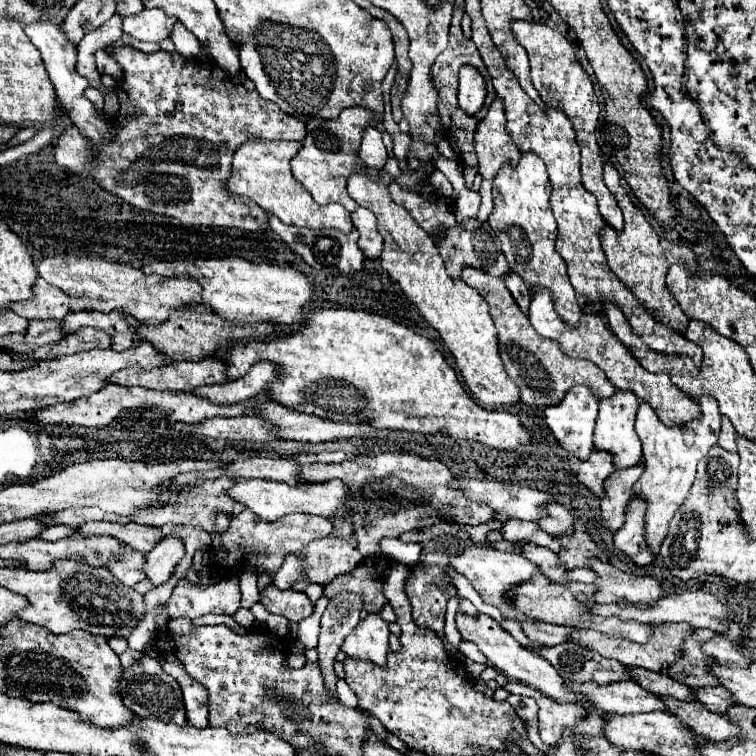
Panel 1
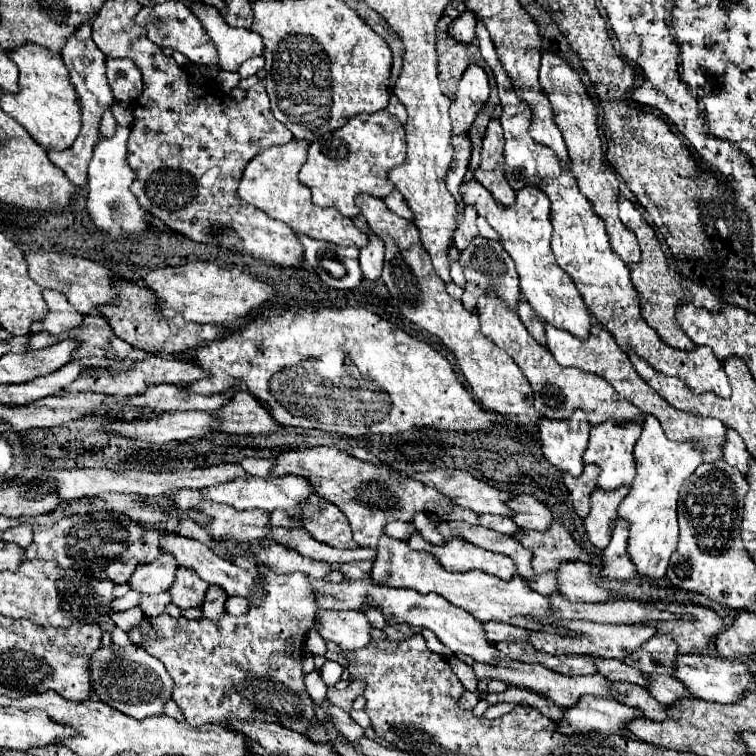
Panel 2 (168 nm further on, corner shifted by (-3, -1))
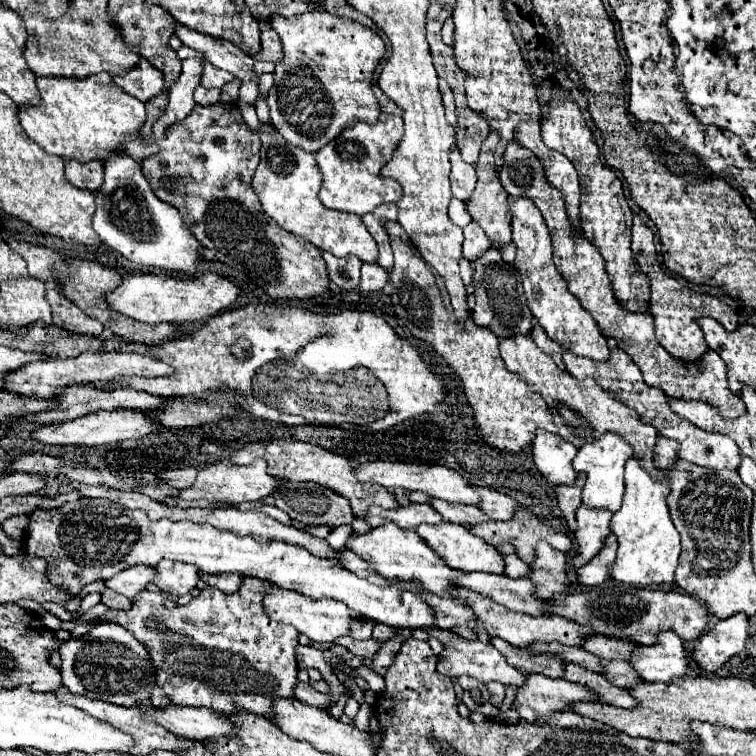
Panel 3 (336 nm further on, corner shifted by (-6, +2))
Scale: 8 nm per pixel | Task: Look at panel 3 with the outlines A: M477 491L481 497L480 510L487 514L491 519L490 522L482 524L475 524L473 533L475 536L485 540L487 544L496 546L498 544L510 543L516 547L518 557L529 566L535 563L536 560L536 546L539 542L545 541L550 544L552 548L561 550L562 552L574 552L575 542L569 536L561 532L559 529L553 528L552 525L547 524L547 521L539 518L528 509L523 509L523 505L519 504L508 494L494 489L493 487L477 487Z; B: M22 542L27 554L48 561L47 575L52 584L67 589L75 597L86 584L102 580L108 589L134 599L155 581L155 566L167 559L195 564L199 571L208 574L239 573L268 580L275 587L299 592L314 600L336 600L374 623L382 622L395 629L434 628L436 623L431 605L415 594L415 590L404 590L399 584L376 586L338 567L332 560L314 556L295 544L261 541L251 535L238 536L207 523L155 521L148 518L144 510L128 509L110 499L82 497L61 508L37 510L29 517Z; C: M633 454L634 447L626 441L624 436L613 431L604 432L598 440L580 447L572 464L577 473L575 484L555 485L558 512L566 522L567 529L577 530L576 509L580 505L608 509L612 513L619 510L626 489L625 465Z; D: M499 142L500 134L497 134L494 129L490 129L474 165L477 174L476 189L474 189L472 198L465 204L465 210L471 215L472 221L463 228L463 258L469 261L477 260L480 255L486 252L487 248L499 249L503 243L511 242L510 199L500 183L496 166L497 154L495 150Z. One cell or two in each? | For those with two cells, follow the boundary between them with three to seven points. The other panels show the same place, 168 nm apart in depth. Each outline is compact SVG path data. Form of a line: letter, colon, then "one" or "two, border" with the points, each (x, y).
A: two, border (522, 509), (512, 519), (493, 519), (491, 521)
B: two, border (154, 567), (138, 563), (122, 569), (104, 580)
C: two, border (577, 473), (583, 472), (585, 474), (584, 485), (581, 489), (582, 504)
D: two, border (472, 219), (483, 230), (491, 246)

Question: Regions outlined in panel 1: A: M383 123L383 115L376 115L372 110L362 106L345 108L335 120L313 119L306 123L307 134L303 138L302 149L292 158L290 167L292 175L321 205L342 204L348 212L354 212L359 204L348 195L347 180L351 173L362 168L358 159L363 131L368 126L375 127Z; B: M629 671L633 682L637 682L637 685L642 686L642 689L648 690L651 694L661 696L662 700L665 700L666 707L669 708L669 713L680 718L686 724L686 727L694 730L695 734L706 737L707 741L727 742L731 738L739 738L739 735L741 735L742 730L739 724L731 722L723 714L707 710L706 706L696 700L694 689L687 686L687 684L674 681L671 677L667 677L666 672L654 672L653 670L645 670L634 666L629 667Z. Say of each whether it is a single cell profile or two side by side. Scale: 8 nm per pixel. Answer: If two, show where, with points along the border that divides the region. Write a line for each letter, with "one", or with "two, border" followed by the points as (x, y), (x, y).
A: one
B: two, border (661, 697), (665, 695), (685, 701), (695, 700)

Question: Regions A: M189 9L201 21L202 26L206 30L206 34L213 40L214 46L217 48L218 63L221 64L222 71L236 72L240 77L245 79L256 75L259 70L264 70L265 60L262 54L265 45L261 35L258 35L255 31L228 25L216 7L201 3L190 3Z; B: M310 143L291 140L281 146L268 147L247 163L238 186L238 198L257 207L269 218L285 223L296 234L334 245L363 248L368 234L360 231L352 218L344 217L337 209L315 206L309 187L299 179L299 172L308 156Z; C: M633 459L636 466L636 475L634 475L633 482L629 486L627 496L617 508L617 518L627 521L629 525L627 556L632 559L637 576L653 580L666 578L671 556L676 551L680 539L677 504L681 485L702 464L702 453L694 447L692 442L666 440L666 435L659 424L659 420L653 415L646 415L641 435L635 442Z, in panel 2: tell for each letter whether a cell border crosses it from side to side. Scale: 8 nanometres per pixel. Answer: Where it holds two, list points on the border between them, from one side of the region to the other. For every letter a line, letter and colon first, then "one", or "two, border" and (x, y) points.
A: two, border (261, 56), (257, 55), (244, 61), (236, 69), (236, 72)
B: one
C: one

